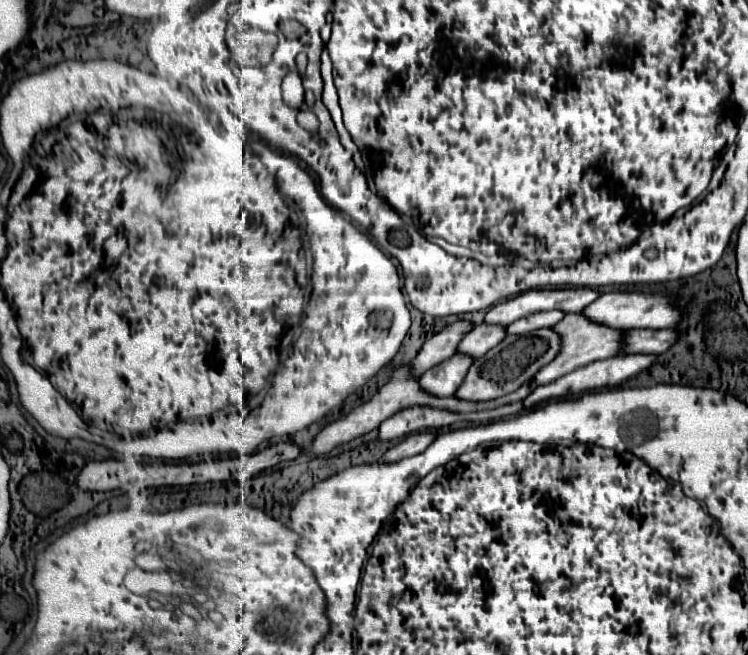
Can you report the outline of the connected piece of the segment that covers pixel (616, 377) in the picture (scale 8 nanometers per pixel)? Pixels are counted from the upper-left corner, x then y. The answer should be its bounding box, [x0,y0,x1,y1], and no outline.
[524,354,656,408]

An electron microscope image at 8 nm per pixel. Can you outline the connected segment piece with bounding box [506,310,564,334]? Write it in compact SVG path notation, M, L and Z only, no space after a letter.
M550 310L550 312L536 312L530 316L524 316L522 320L516 320L514 324L510 324L506 330L508 334L522 334L522 332L534 332L538 328L546 328L546 326L554 326L564 318L562 310Z

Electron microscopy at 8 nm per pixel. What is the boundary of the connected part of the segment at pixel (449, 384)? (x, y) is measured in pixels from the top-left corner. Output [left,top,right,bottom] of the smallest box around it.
[422,354,474,396]

